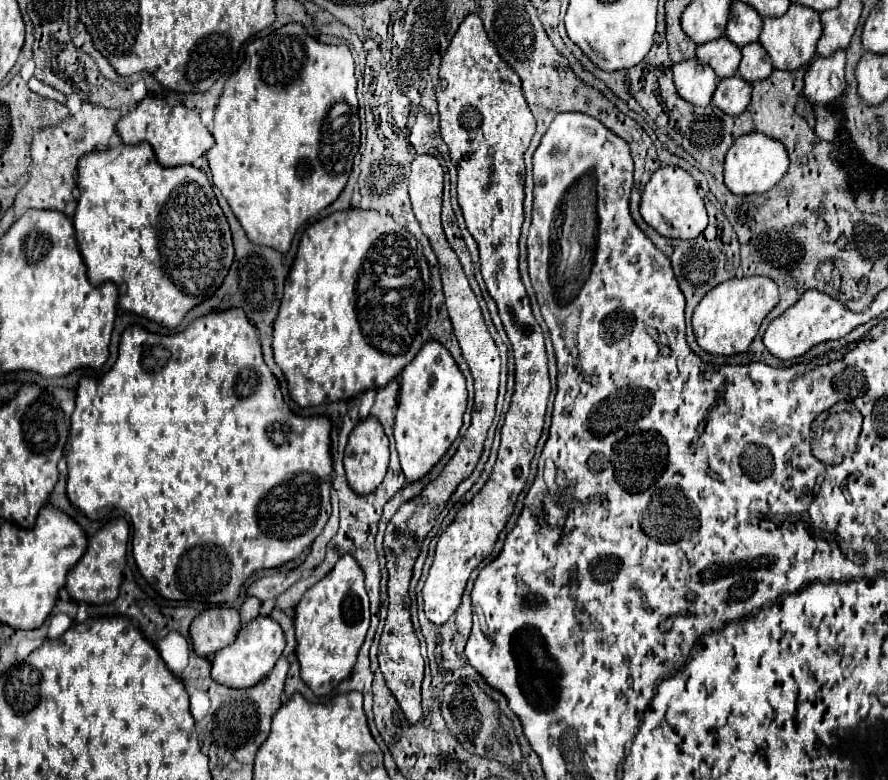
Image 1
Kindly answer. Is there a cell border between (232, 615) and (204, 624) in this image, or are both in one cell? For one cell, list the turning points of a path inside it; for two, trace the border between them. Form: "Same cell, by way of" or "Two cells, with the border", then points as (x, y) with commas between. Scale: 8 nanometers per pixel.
Same cell, by way of (221, 634)

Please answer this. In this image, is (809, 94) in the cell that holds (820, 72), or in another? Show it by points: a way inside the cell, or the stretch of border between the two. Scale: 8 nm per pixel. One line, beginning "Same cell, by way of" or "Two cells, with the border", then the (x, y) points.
Same cell, by way of (817, 82)

